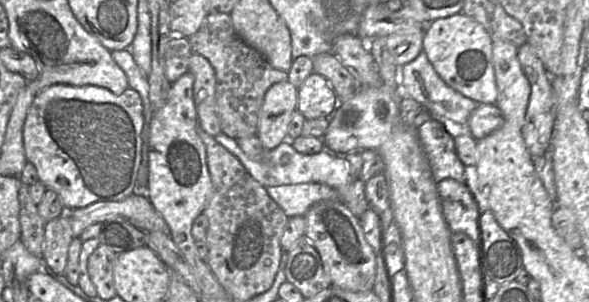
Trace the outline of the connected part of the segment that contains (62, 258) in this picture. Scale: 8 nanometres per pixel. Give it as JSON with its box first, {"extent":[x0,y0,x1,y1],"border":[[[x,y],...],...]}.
{"extent":[42,214,73,275],"border":[[[63,214],[44,225],[42,259],[44,265],[58,275],[64,274],[68,248],[73,238],[69,224]]]}

